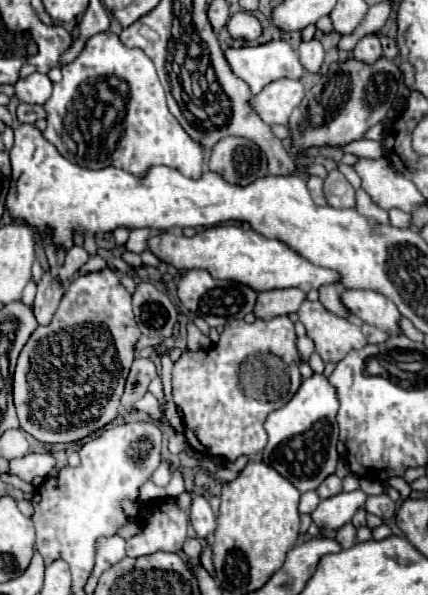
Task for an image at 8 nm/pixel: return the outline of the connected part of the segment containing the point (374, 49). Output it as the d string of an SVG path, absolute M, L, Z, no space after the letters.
M369 33L363 39L359 39L359 43L353 49L353 55L355 55L355 59L363 59L365 63L371 63L371 59L379 59L379 55L381 55L379 37L375 33Z

